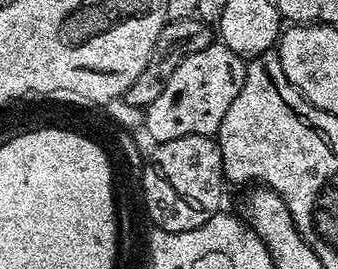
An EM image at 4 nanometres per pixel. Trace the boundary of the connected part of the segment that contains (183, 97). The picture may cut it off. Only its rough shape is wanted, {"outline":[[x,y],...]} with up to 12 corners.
{"outline":[[221,42],[173,70],[145,110],[152,141],[214,137],[244,57]]}

